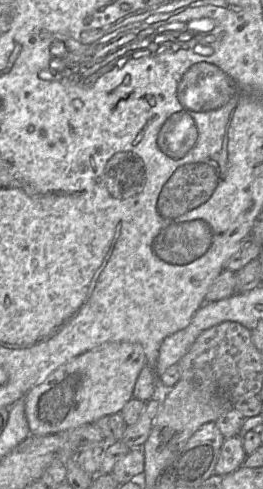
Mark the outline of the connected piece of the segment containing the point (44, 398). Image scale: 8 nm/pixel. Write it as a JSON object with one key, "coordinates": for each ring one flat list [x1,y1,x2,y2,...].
{"coordinates":[[106,342,58,367,43,382,33,386,24,397,30,435,59,434,84,424,93,424,103,416,120,413,132,398,139,373,146,365,144,352,138,343]]}

